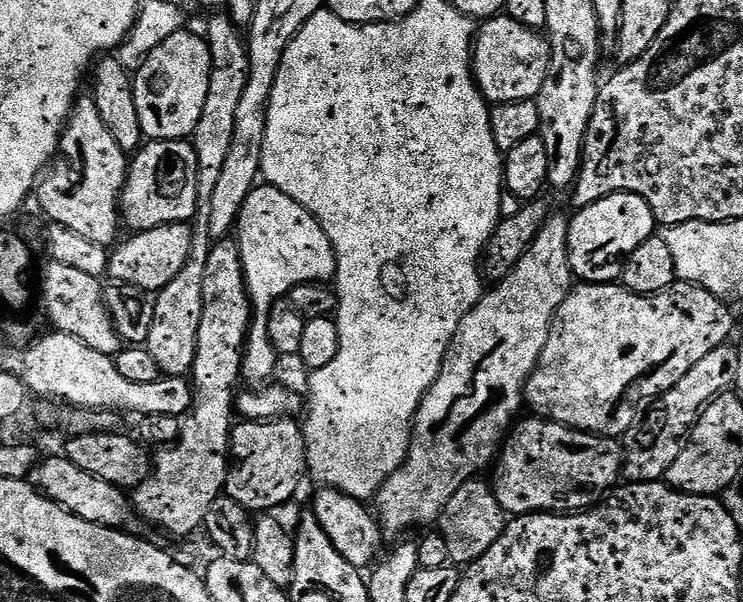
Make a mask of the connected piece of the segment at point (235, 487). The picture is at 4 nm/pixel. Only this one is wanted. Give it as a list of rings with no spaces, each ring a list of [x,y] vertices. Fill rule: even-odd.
[[[292,418],[244,420],[232,429],[230,459],[224,492],[252,514],[268,514],[279,504],[291,501],[308,472],[304,429]]]

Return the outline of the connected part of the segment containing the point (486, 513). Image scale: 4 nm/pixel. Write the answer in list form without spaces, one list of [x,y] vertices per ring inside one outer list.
[[[473,478],[458,489],[446,502],[444,511],[440,513],[438,531],[446,540],[449,558],[453,565],[467,566],[475,560],[480,560],[494,542],[504,533],[506,513],[498,502],[493,485],[484,478]]]

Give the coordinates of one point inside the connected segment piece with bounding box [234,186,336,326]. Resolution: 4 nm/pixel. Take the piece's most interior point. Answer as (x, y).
(282, 245)

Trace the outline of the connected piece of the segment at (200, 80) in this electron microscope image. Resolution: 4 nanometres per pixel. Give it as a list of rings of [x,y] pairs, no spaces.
[[[181,30],[170,34],[160,45],[144,57],[139,68],[134,72],[134,103],[138,106],[138,122],[142,122],[142,130],[148,140],[188,140],[192,131],[198,126],[198,118],[202,118],[202,106],[206,106],[206,90],[210,90],[210,50],[207,39],[203,35],[195,36],[189,30]]]

